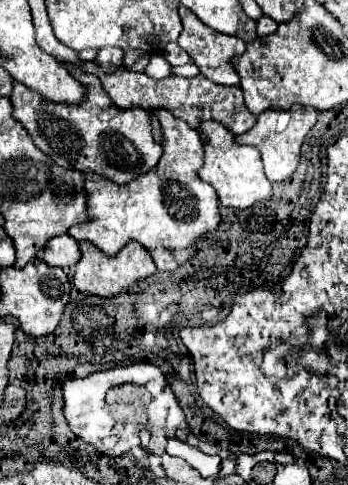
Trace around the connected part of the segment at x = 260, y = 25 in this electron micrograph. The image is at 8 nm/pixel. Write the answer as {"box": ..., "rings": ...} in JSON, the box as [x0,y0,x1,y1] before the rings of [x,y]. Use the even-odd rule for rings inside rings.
{"box":[257,16,279,36],"rings":[[[263,16],[261,20],[257,20],[257,34],[259,34],[259,36],[267,36],[267,34],[275,32],[277,26],[279,26],[279,24],[277,24],[275,20],[271,20],[269,16]]]}

